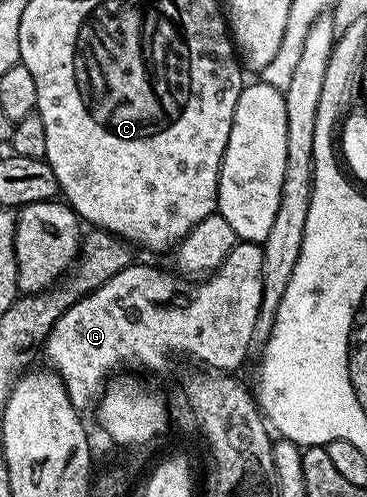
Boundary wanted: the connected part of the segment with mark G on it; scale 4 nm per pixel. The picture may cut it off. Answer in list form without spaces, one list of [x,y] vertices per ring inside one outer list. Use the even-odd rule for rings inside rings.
[[[236,242],[235,248],[225,257],[225,261],[221,261],[219,267],[210,272],[206,277],[191,278],[180,277],[174,270],[162,271],[159,267],[146,267],[139,261],[132,262],[131,266],[121,269],[121,273],[113,273],[113,277],[109,277],[109,281],[105,281],[105,285],[101,285],[97,289],[93,289],[85,297],[81,297],[69,309],[65,309],[65,313],[61,313],[61,317],[51,327],[51,332],[47,335],[45,344],[45,352],[47,351],[47,359],[50,370],[55,371],[61,377],[61,381],[65,385],[65,389],[69,393],[69,401],[73,401],[73,405],[80,409],[86,409],[87,406],[94,404],[100,393],[104,390],[105,384],[114,376],[114,371],[118,367],[133,365],[135,367],[143,366],[147,371],[163,371],[167,367],[167,362],[171,359],[171,354],[176,351],[179,355],[188,355],[191,359],[196,359],[196,364],[202,365],[204,368],[212,371],[221,371],[224,373],[235,373],[235,370],[242,365],[247,359],[247,346],[253,343],[253,325],[257,323],[257,313],[261,305],[261,265],[263,264],[263,248],[258,243]]]

